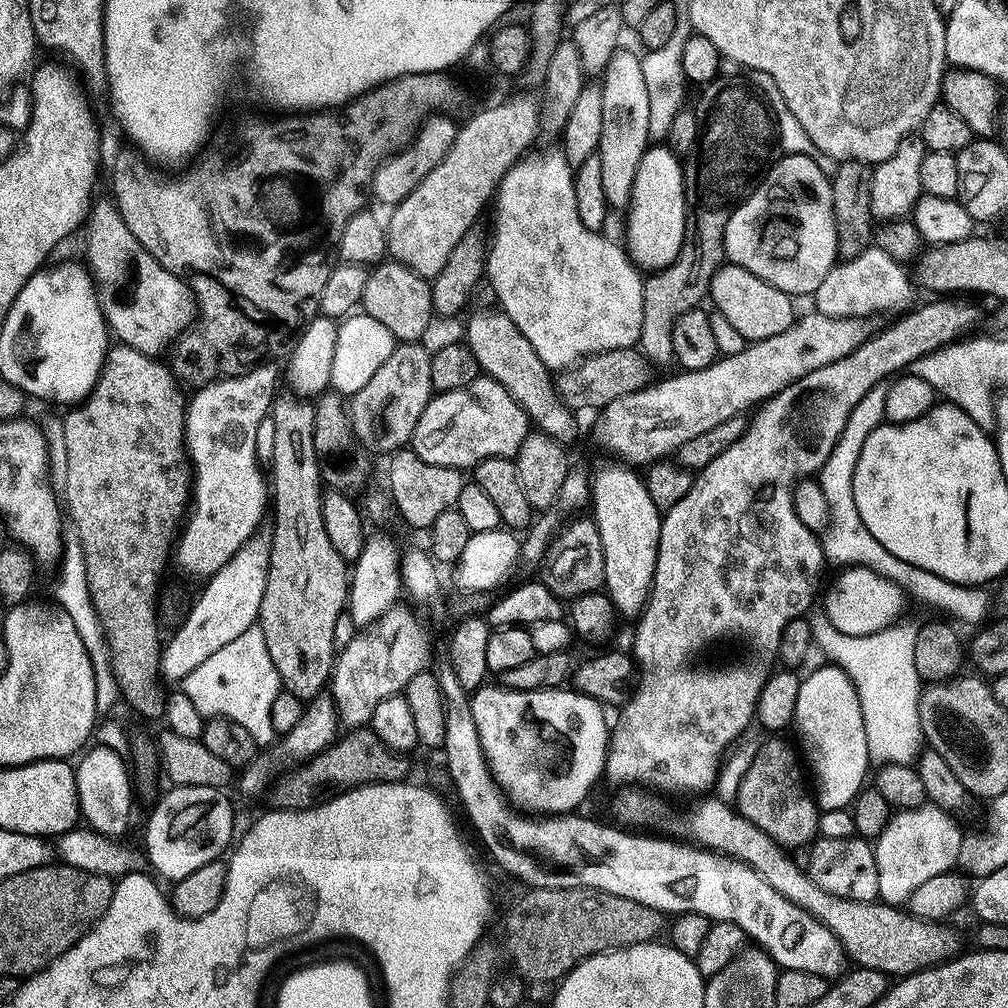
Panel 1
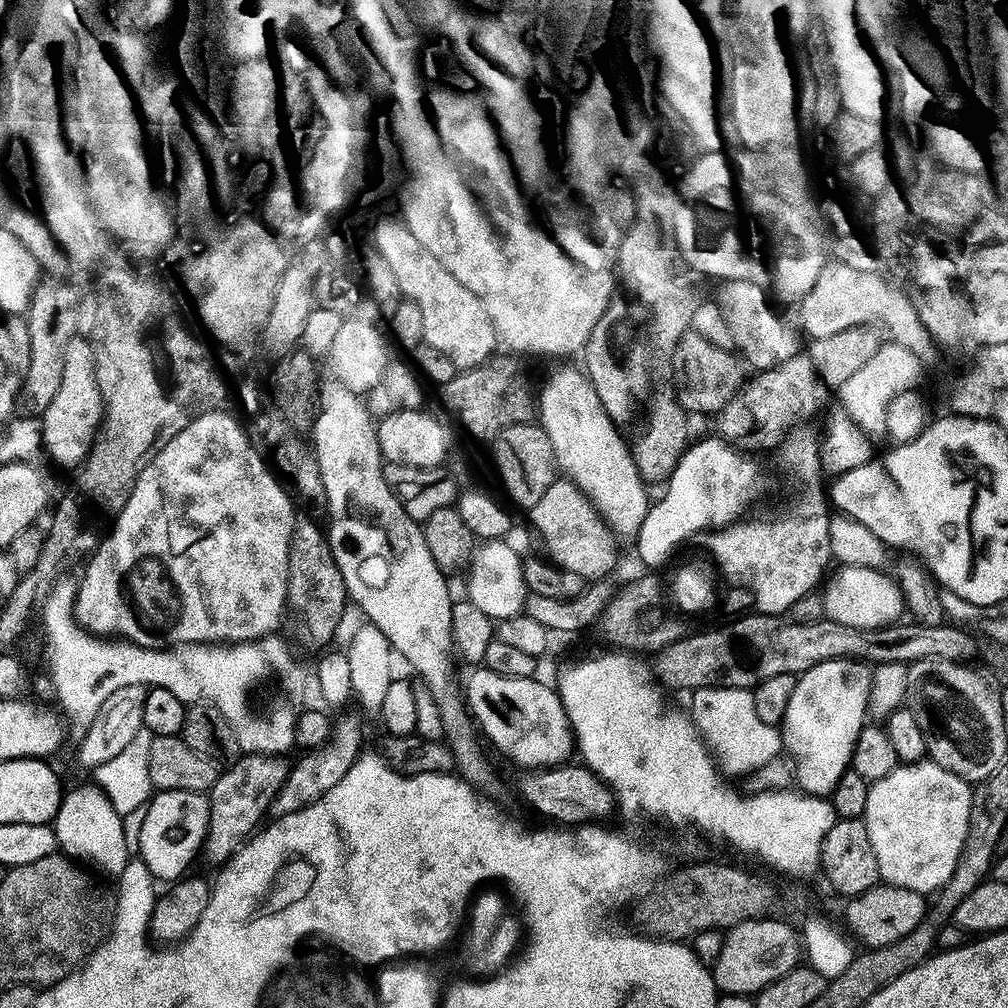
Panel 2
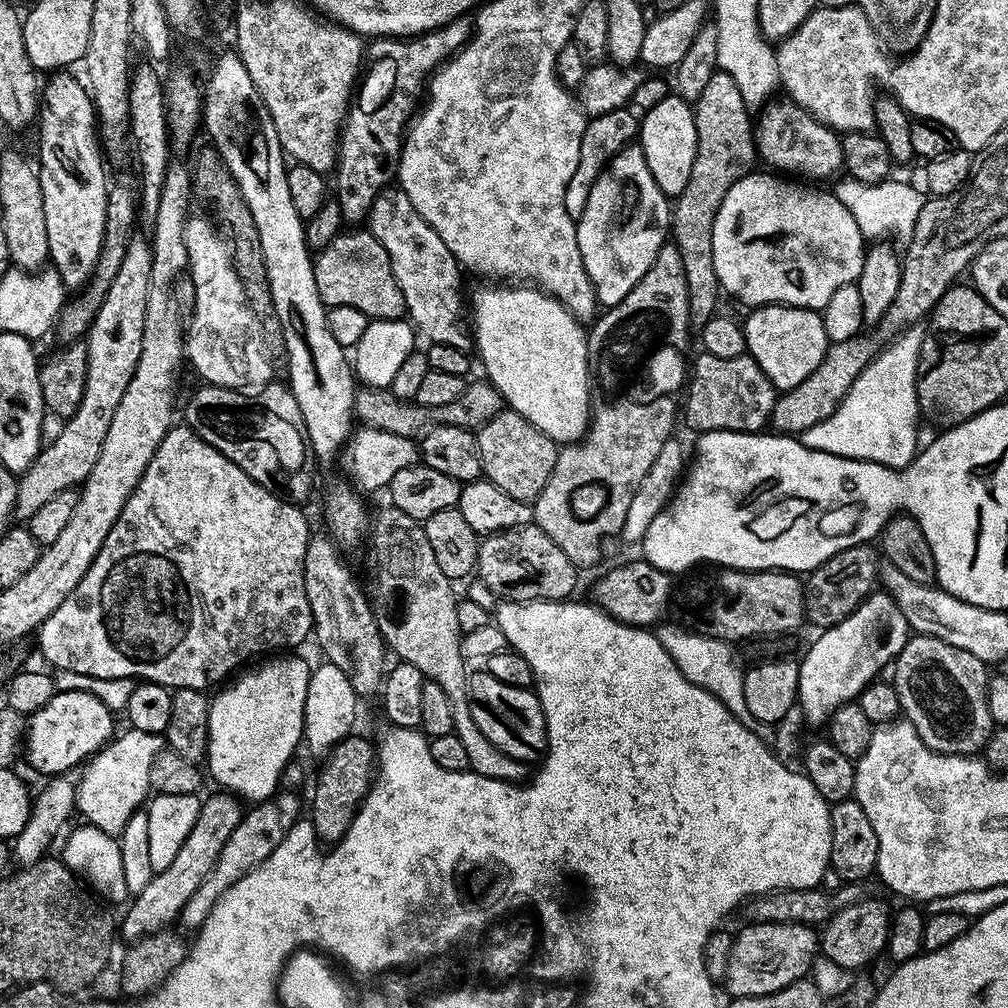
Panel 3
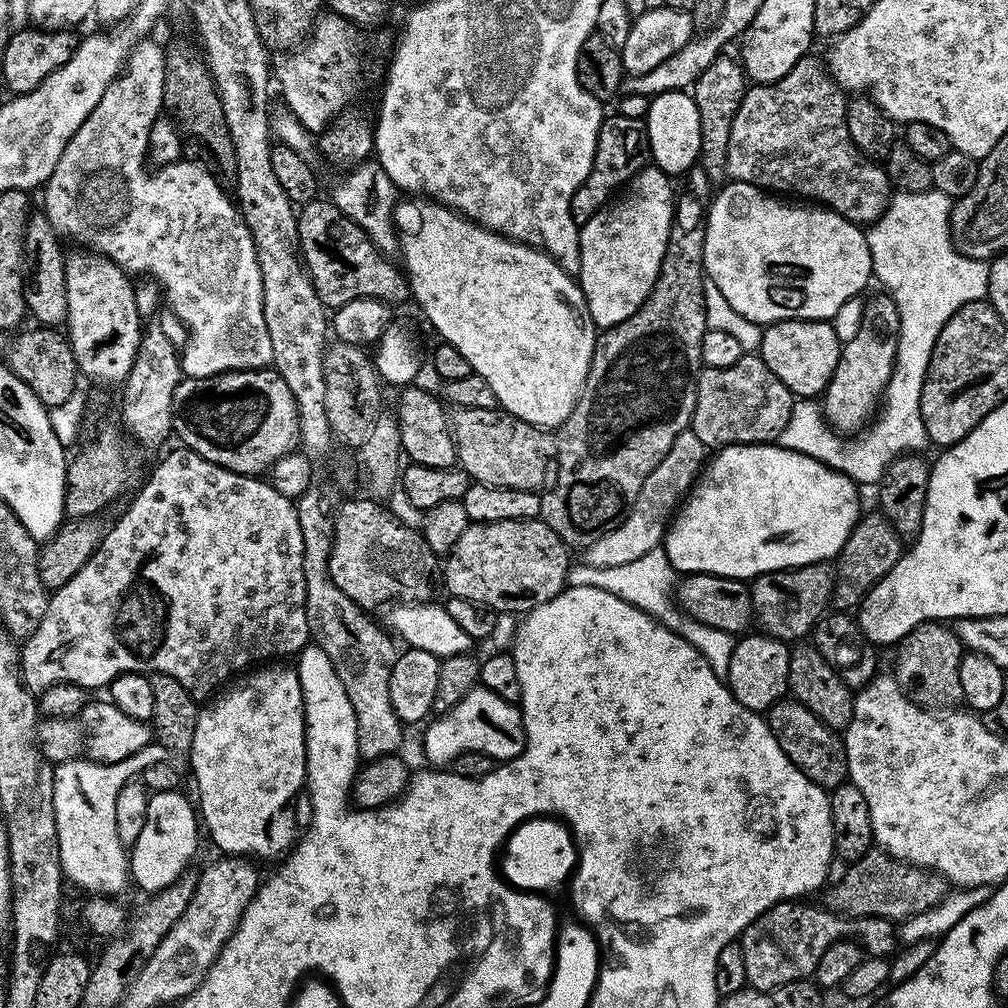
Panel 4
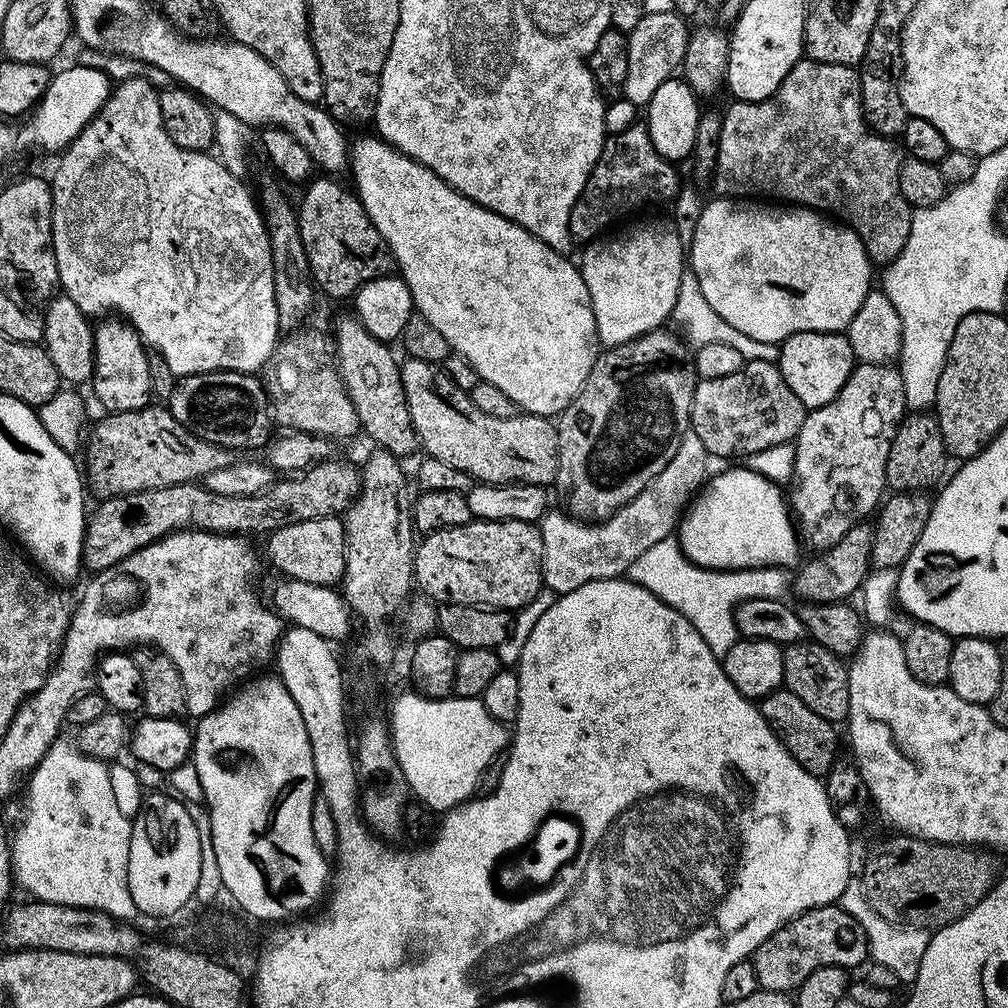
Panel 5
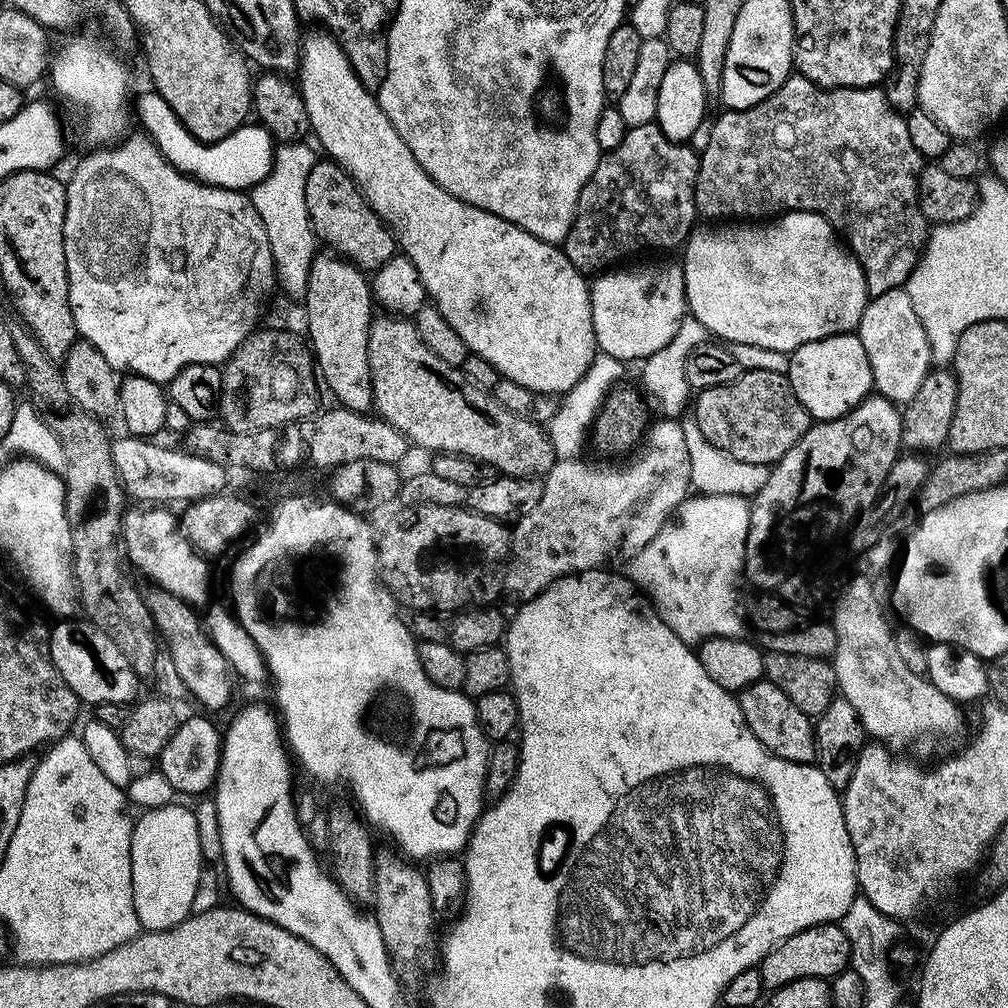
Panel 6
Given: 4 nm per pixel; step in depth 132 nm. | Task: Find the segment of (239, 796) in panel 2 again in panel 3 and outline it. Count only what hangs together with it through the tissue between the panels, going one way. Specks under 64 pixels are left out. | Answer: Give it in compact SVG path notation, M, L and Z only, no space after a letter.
M216 790L213 796L203 797L198 818L190 834L186 834L186 842L182 842L174 862L170 862L166 870L149 875L144 889L135 893L134 899L127 905L129 908L124 920L122 916L122 936L128 942L141 940L167 929L181 919L183 907L214 870L214 862L218 862L218 854L222 854L222 846L226 846L226 838L234 834L234 826L238 826L241 815L241 801L223 790Z

